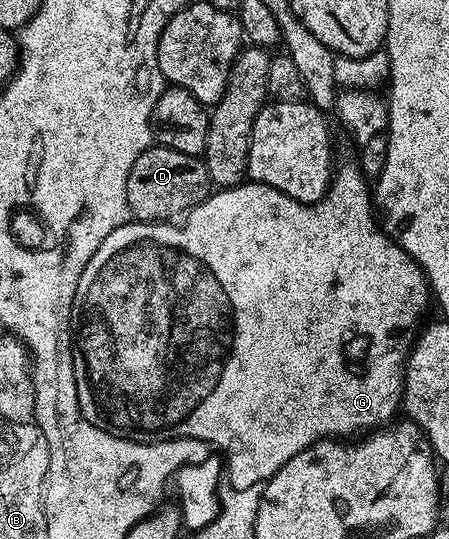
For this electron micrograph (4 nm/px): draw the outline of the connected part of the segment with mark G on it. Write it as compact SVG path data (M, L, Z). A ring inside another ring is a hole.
M351 162L334 171L327 194L314 204L287 198L287 194L266 184L242 182L235 188L214 191L208 200L191 209L180 222L126 222L111 230L111 234L103 238L99 250L91 254L83 278L79 278L83 304L85 300L85 325L81 332L79 328L79 348L85 351L89 380L105 411L104 427L140 444L183 438L203 440L225 453L228 471L235 477L238 489L256 489L270 480L288 460L295 458L295 454L307 450L307 446L317 440L349 438L388 425L398 415L397 408L399 412L403 400L405 362L419 325L426 319L424 316L429 304L431 308L431 293L424 270L379 227L375 200L370 185L368 188L365 184L369 185L366 177L358 165ZM101 316L113 343L109 380L101 380Z

